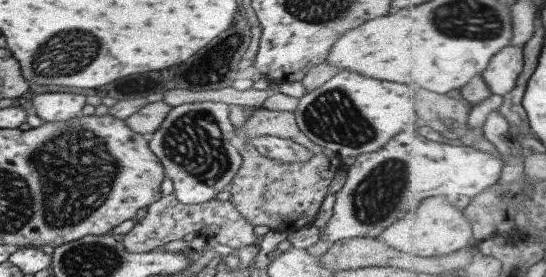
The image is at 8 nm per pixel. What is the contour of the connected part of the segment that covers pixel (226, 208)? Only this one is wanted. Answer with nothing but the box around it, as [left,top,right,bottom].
[122,193,260,253]

